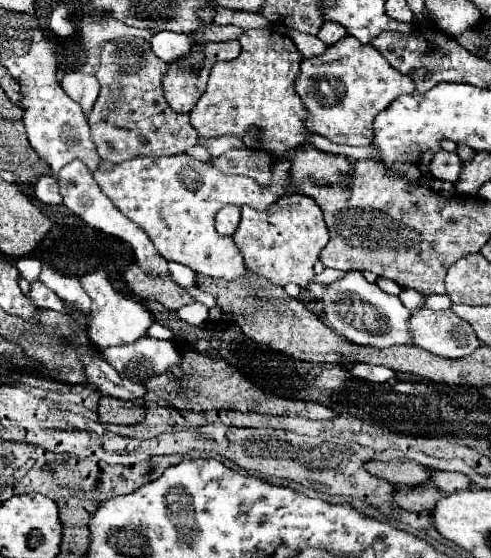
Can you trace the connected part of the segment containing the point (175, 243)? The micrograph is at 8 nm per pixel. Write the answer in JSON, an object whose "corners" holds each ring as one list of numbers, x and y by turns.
{"corners":[[183,153,173,157,129,159,109,171,95,171,93,177,113,205,149,235,167,261,177,261,201,275,229,281,245,273,245,263,233,238,220,235,213,227,215,213,229,203,249,205,257,211,267,209,283,195,283,181,289,169,289,161,277,161,275,185,271,185,271,189,259,189,249,177,227,177,215,173,207,163]]}

